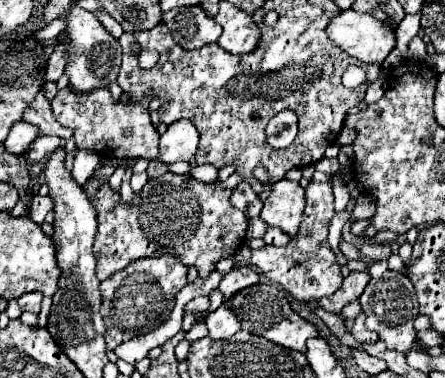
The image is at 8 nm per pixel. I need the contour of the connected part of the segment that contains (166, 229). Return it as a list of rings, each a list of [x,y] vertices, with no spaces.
[[[165,173],[163,177],[149,179],[149,183],[143,187],[143,191],[127,205],[119,201],[119,193],[111,191],[109,183],[101,183],[97,189],[96,198],[90,198],[90,202],[97,212],[98,230],[94,239],[93,251],[97,257],[97,277],[103,281],[111,277],[115,271],[123,269],[129,261],[151,257],[151,255],[175,255],[181,259],[183,265],[195,265],[199,271],[199,277],[207,277],[219,259],[231,257],[237,247],[245,241],[245,227],[247,217],[239,209],[235,209],[229,203],[231,189],[215,189],[213,185],[201,183],[193,179],[191,175],[173,175]]]

